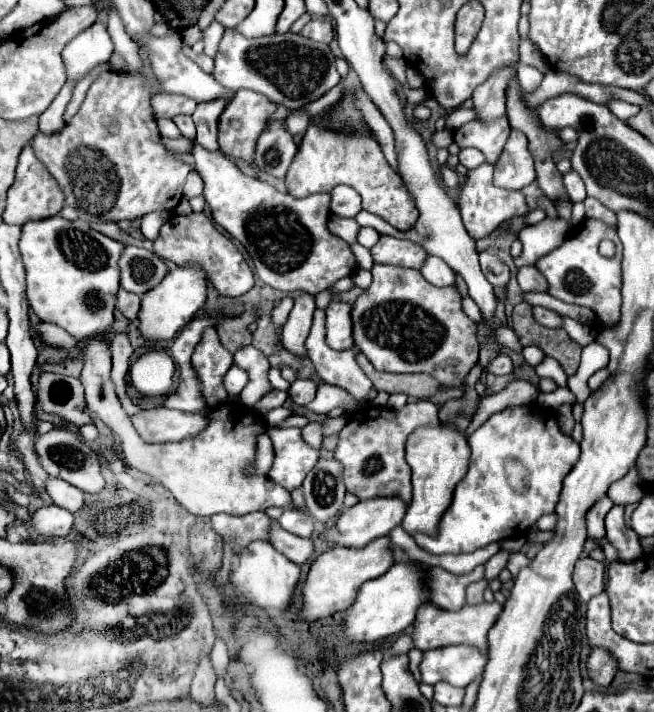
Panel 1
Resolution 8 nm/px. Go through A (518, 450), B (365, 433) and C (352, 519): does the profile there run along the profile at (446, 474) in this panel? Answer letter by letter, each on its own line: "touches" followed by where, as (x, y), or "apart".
A: touches (452, 496)
B: touches (405, 456)
C: touches (404, 514)

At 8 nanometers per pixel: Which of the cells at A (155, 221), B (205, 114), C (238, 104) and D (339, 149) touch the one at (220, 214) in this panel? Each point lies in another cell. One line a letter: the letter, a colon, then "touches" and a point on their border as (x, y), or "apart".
A: apart
B: touches (205, 147)
C: touches (223, 152)
D: touches (308, 195)

